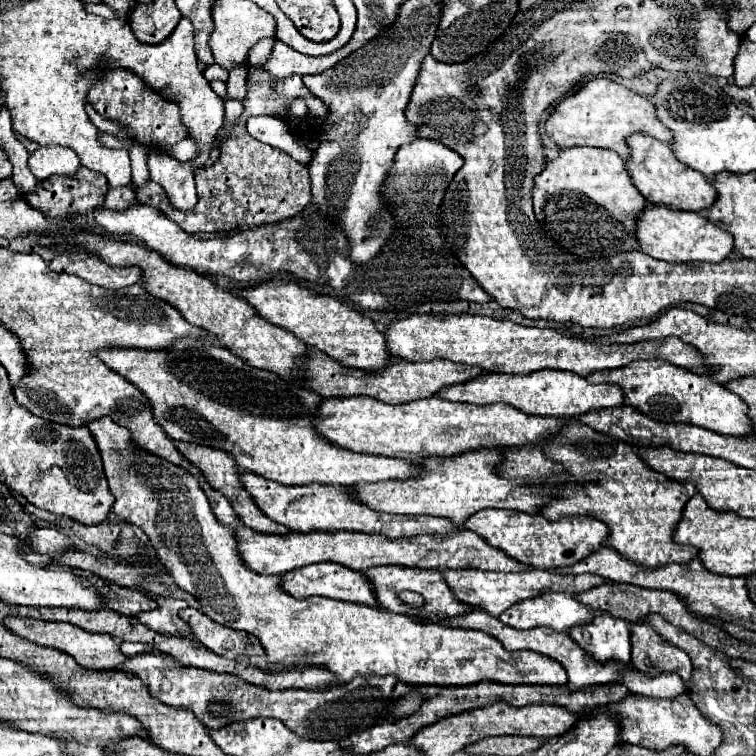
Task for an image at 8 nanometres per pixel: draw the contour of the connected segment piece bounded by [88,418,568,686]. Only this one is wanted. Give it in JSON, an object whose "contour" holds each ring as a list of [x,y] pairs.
{"contour":[[[110,418],[94,420],[94,422],[88,424],[88,428],[90,428],[90,432],[92,432],[92,436],[94,436],[94,440],[96,440],[98,448],[100,448],[102,462],[104,462],[104,472],[106,472],[106,478],[108,478],[108,484],[110,484],[110,492],[112,492],[114,498],[116,498],[116,502],[114,502],[114,506],[112,506],[114,514],[116,514],[118,518],[126,520],[126,522],[132,522],[132,524],[140,526],[140,528],[148,534],[148,538],[150,538],[150,542],[152,542],[152,546],[154,546],[154,550],[156,550],[160,562],[164,564],[164,568],[170,572],[170,576],[174,578],[174,582],[176,582],[182,590],[186,590],[186,592],[190,592],[192,596],[196,596],[196,600],[202,604],[202,612],[204,612],[204,614],[208,614],[214,622],[218,622],[218,624],[222,624],[222,626],[228,626],[228,628],[234,628],[234,630],[244,630],[244,632],[248,632],[248,634],[254,634],[254,636],[260,640],[260,644],[264,646],[264,650],[266,650],[266,660],[268,660],[270,664],[298,664],[298,658],[302,658],[302,656],[310,656],[310,658],[306,660],[306,664],[310,664],[310,666],[324,666],[326,670],[334,672],[334,674],[340,678],[340,682],[350,682],[350,680],[352,680],[354,676],[358,676],[358,674],[360,674],[360,676],[372,676],[372,674],[374,674],[374,676],[388,676],[388,674],[392,674],[392,676],[398,676],[400,682],[410,684],[410,686],[422,686],[422,684],[426,684],[426,686],[468,686],[468,684],[478,684],[478,682],[498,682],[498,684],[542,684],[542,686],[548,686],[548,684],[550,684],[550,686],[564,686],[564,684],[568,682],[566,670],[564,670],[558,662],[548,660],[546,656],[542,656],[542,654],[538,654],[538,652],[530,652],[530,650],[522,650],[522,652],[512,652],[512,654],[510,654],[510,652],[506,652],[506,650],[498,644],[498,640],[494,640],[492,636],[488,636],[488,634],[484,634],[484,632],[462,630],[462,628],[446,628],[446,626],[440,626],[440,624],[434,624],[434,622],[420,624],[420,622],[414,622],[412,618],[406,618],[406,616],[402,616],[402,614],[386,612],[386,610],[380,610],[380,608],[370,608],[370,606],[364,606],[364,604],[352,604],[352,602],[340,602],[340,600],[332,600],[332,598],[322,598],[322,596],[312,596],[312,598],[306,598],[306,600],[296,600],[296,598],[288,596],[288,594],[280,588],[280,578],[278,578],[278,576],[258,576],[258,574],[250,572],[250,570],[242,564],[242,560],[240,560],[240,556],[238,556],[238,552],[236,552],[236,550],[238,550],[238,548],[236,548],[236,536],[234,536],[232,528],[226,528],[226,526],[218,524],[218,520],[214,518],[214,514],[212,514],[212,510],[210,510],[208,498],[204,496],[204,492],[202,492],[200,486],[198,486],[198,480],[196,480],[192,474],[184,472],[182,468],[174,468],[172,464],[168,466],[168,464],[166,464],[164,460],[160,460],[158,456],[150,456],[148,452],[142,452],[140,448],[136,448],[136,446],[130,442],[130,432],[128,432],[126,428],[114,424]]]}

